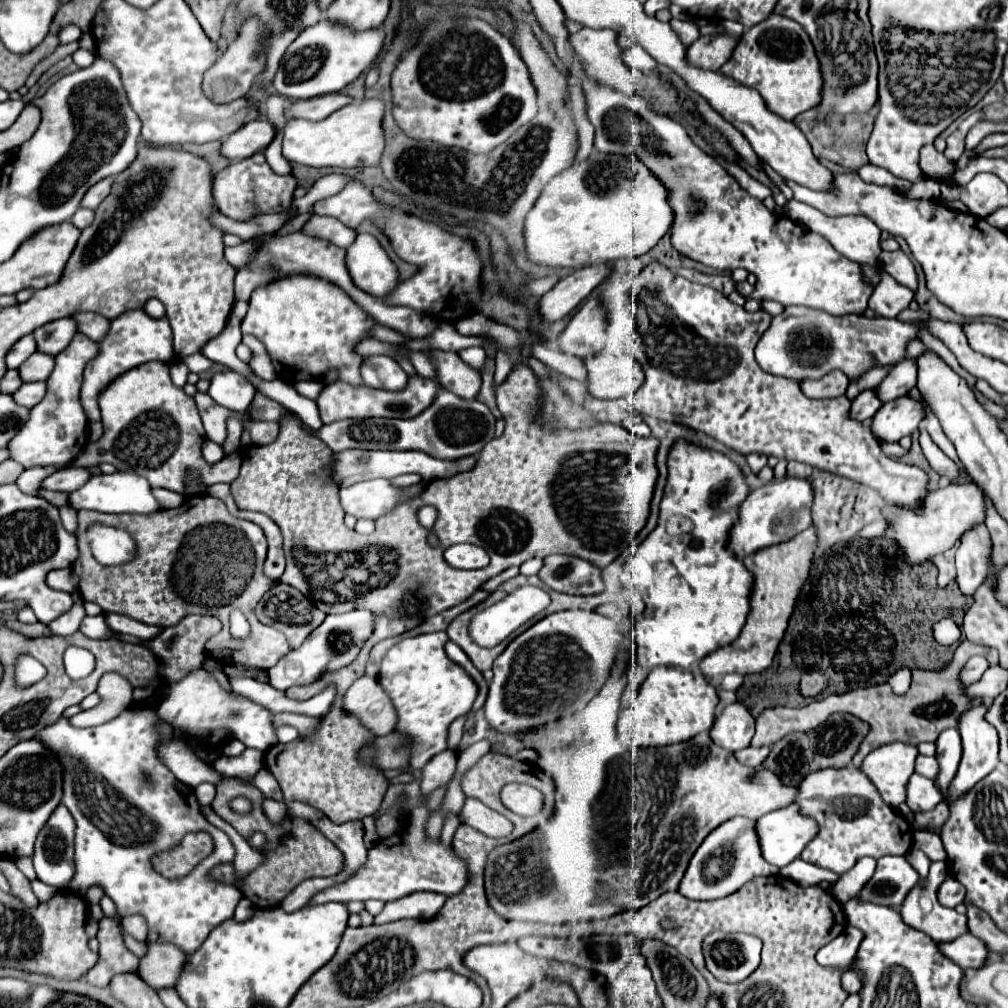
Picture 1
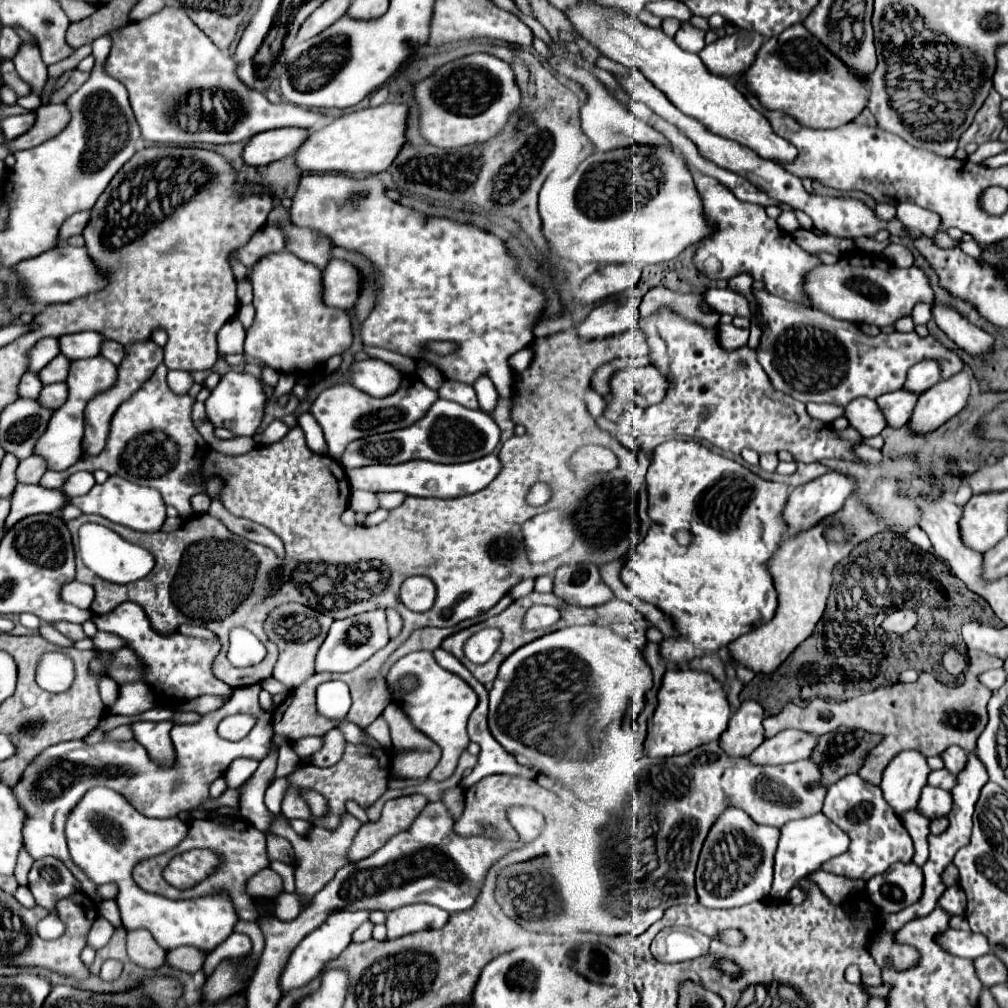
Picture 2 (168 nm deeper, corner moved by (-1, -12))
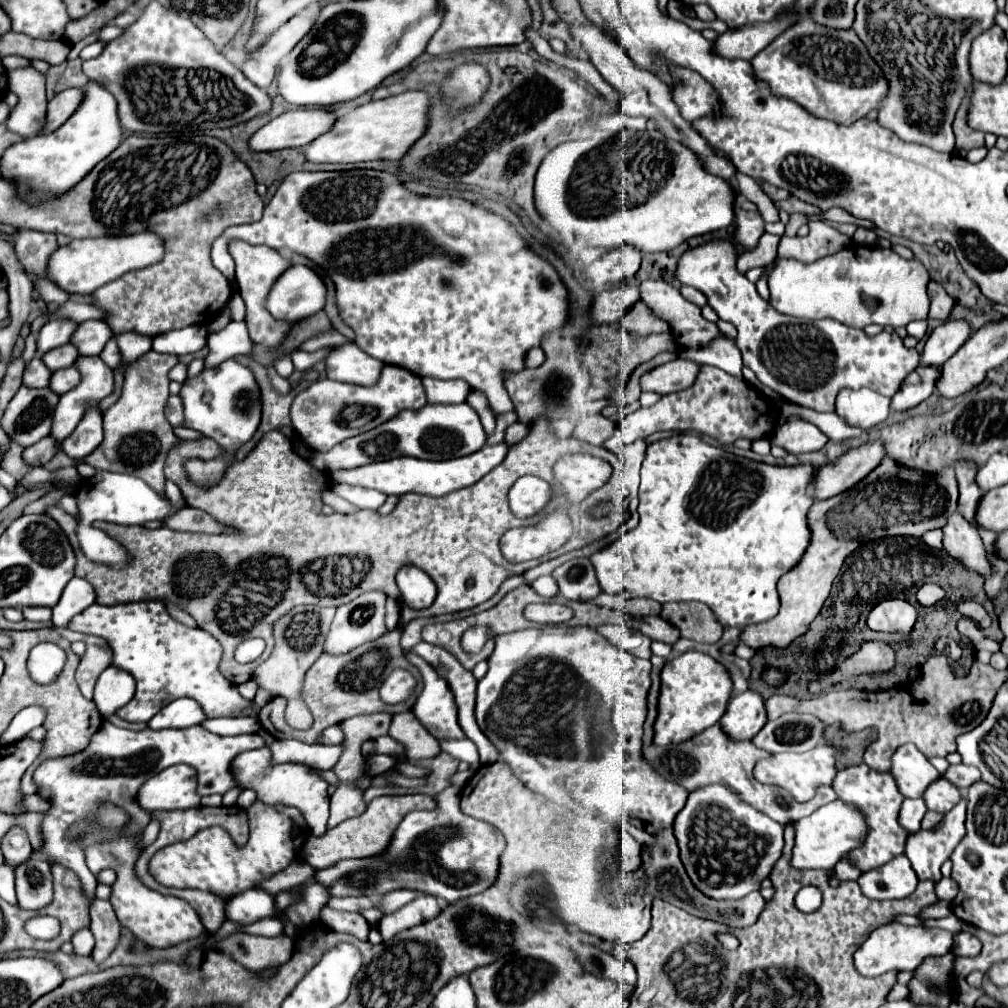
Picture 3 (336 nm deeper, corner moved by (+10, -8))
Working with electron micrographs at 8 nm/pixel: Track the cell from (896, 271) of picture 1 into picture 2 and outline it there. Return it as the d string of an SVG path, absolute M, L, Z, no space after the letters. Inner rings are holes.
M919 303L913 309L913 323L915 325L927 325L929 321L931 321L931 307L925 305L925 303Z

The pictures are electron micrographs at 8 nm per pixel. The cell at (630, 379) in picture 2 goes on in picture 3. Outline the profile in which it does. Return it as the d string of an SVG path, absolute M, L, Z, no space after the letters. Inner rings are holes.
M676 357L674 361L668 361L664 365L654 367L648 373L644 373L640 377L640 389L642 391L654 391L654 393L660 393L660 395L680 391L678 387L684 389L684 387L694 383L698 367L700 365L696 361Z

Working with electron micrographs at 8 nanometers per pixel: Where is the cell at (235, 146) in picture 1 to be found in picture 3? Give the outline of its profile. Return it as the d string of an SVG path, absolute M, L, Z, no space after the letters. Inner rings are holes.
M296 109L274 117L248 141L252 151L278 151L304 147L332 127L334 115L322 109Z

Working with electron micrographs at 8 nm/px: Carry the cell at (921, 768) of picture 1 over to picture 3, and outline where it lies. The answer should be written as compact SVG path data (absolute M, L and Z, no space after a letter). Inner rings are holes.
M950 765L942 777L948 779L958 789L966 789L966 787L970 787L970 783L974 783L976 779L980 779L980 771L976 771L976 767Z

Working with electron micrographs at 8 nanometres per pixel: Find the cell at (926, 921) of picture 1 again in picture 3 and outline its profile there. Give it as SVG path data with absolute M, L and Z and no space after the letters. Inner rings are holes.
M960 931L954 935L954 947L952 949L956 955L966 955L966 957L974 957L982 951L980 939L968 931Z

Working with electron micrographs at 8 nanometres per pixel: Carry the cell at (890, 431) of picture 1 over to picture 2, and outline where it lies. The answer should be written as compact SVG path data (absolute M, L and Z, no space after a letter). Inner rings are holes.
M963 369L959 371L959 375L939 381L935 387L921 393L913 411L913 419L909 423L911 429L915 433L927 433L957 415L967 405L967 399L971 395L971 383L973 375Z

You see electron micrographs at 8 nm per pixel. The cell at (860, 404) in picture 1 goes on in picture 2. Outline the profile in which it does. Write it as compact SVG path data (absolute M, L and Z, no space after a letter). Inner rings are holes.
M899 389L877 399L881 411L885 413L891 427L903 427L911 421L911 409L915 409L919 395L907 389Z

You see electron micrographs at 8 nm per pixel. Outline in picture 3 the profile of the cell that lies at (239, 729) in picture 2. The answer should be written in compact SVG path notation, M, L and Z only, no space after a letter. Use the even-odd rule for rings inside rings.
M138 601L112 607L94 603L76 615L68 623L68 629L106 639L114 653L112 665L128 671L136 679L134 699L118 711L118 715L126 721L148 723L152 715L178 697L196 699L210 719L258 715L254 701L244 699L236 685L220 675L220 643L200 627L192 629L174 621L160 601Z

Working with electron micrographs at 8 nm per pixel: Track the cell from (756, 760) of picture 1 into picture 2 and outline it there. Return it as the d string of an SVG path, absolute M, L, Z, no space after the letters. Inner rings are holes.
M783 729L775 737L765 739L751 755L751 763L755 765L781 765L799 759L809 759L815 749L817 735L799 729Z

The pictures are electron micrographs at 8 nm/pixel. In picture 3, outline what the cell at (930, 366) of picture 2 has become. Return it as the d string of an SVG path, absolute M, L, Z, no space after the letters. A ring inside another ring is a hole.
M952 321L938 325L924 345L924 353L920 357L920 365L926 367L942 367L946 359L950 359L960 345L970 337L970 327L966 321Z

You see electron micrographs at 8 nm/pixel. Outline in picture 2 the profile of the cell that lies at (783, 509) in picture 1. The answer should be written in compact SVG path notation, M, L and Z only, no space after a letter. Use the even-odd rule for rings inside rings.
M835 471L825 473L825 475L817 477L815 481L805 483L805 485L795 487L795 489L791 491L789 503L787 503L785 511L783 511L783 519L789 523L789 533L791 533L791 537L793 537L795 533L803 531L803 529L807 529L807 527L813 527L813 525L819 523L823 517L833 515L835 511L839 511L839 509L843 507L843 503L845 503L855 491L857 491L857 483L855 483L851 477L847 477L847 475L843 475L843 473L835 473Z

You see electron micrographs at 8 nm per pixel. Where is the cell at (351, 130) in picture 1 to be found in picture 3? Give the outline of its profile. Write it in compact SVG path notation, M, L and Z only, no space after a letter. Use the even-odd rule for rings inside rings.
M404 91L382 101L370 101L336 119L332 129L304 147L310 163L362 163L362 161L398 161L404 151L424 133L428 95L424 91Z

